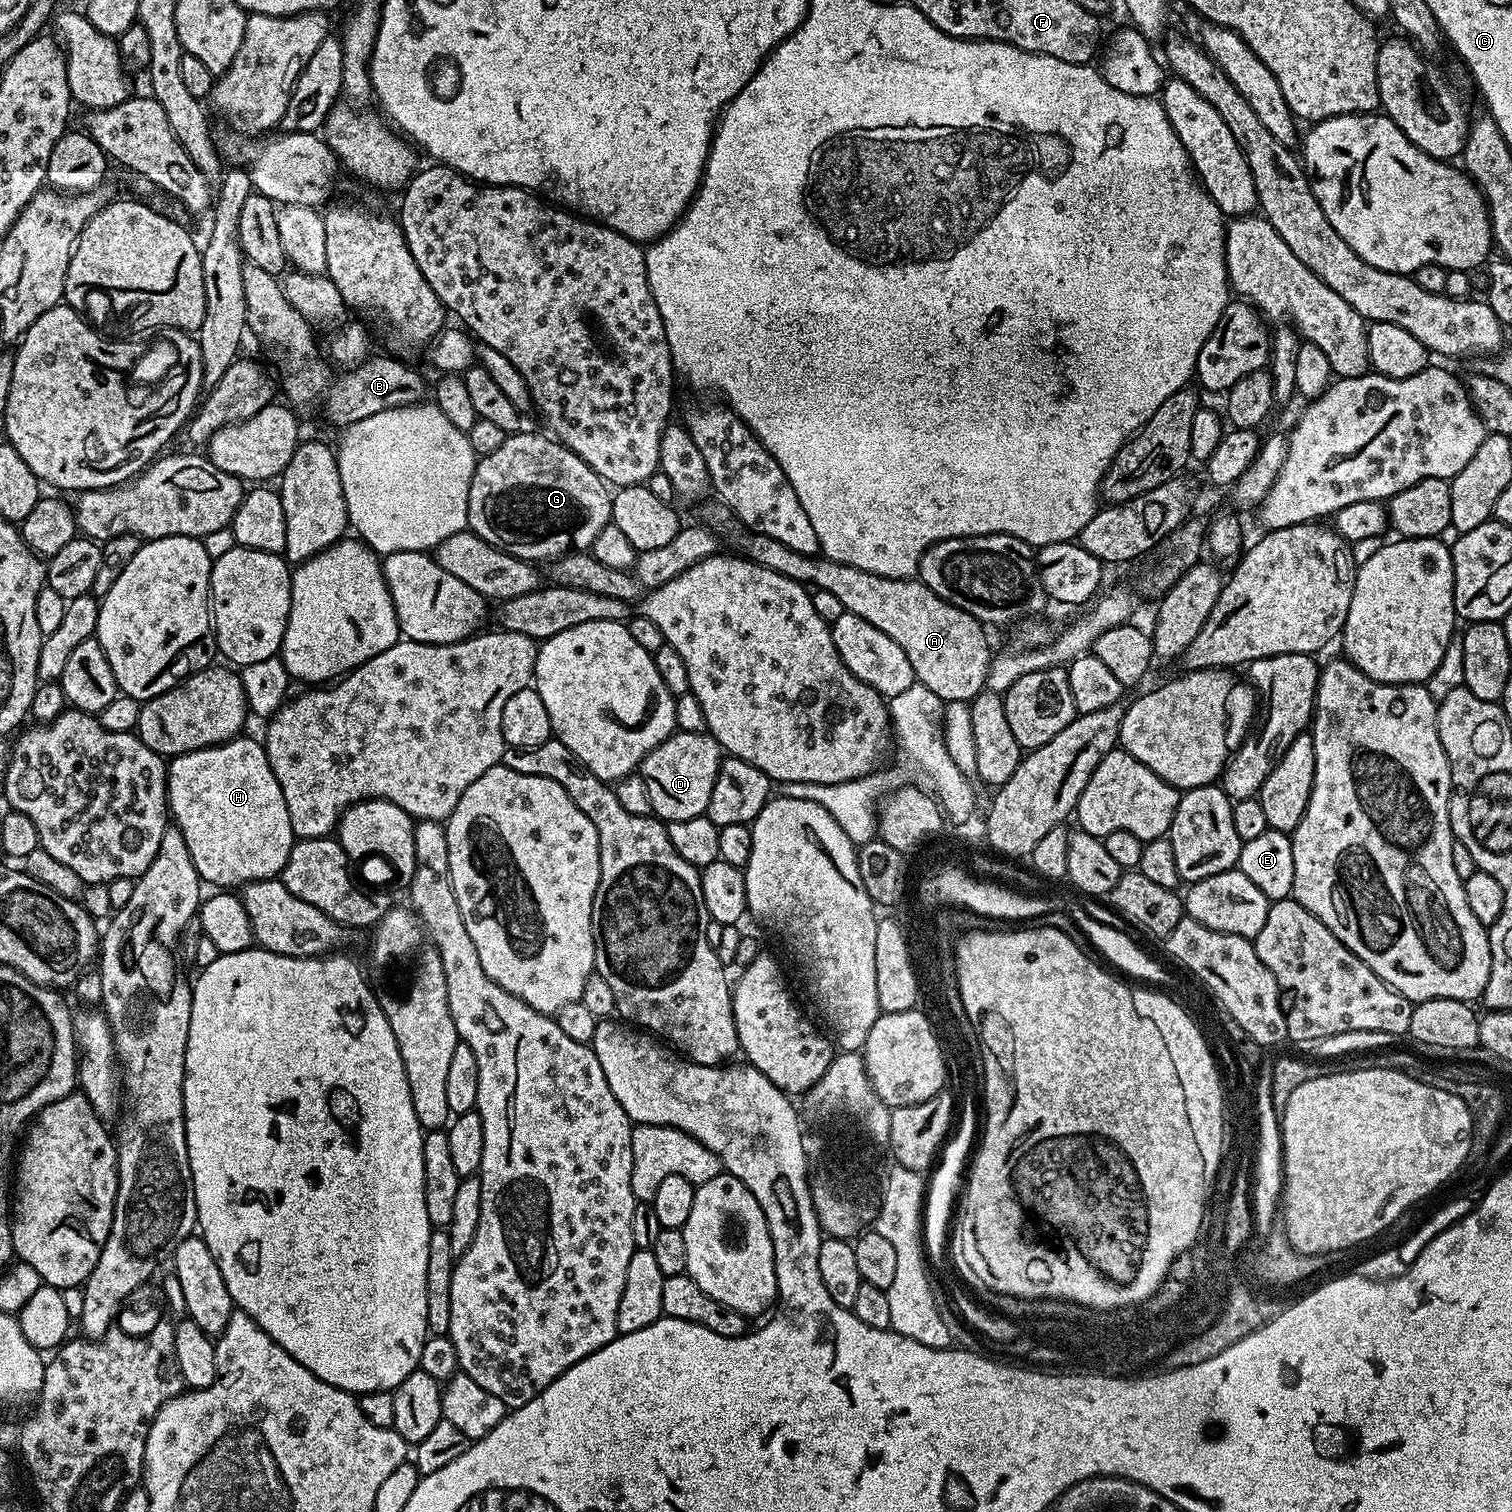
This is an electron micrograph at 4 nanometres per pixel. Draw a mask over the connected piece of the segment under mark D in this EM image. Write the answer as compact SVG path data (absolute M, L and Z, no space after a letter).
M681 732L672 733L666 742L654 746L650 754L640 764L638 773L646 782L647 793L650 798L651 815L667 822L681 820L682 818L698 818L707 813L710 806L710 794L714 794L714 782L718 778L718 770L722 759L722 749L719 742L704 732Z

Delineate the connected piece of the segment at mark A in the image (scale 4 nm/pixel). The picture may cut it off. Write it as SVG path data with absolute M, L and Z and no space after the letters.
M719 502L707 504L703 505L703 523L717 537L736 540L741 548L737 549L745 560L753 560L755 564L766 566L813 589L830 590L830 594L835 594L842 601L845 612L858 614L858 618L870 622L870 626L878 626L882 634L890 634L890 638L906 650L906 658L910 658L918 683L926 686L926 690L934 690L945 705L969 703L979 692L985 691L994 648L988 645L985 625L974 618L974 614L966 614L966 610L946 602L946 598L938 598L938 594L934 594L934 590L918 578L882 578L878 574L869 574L867 570L828 560L822 554L798 554L798 550L790 550L790 546L782 546L782 542L766 538L766 534L748 531L726 505Z

